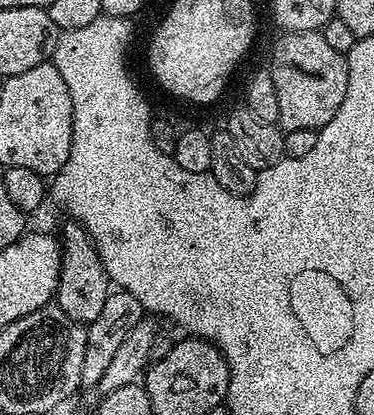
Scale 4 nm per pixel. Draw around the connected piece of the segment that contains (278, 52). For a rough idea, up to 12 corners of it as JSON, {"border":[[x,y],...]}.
{"border":[[319,31],[271,51],[278,126],[318,131],[341,109],[347,57]]}

